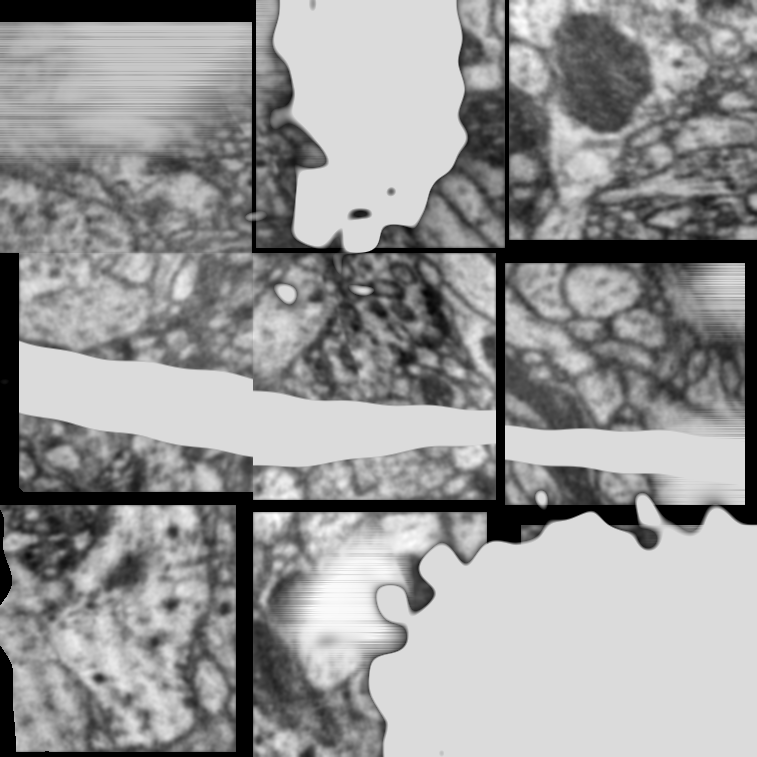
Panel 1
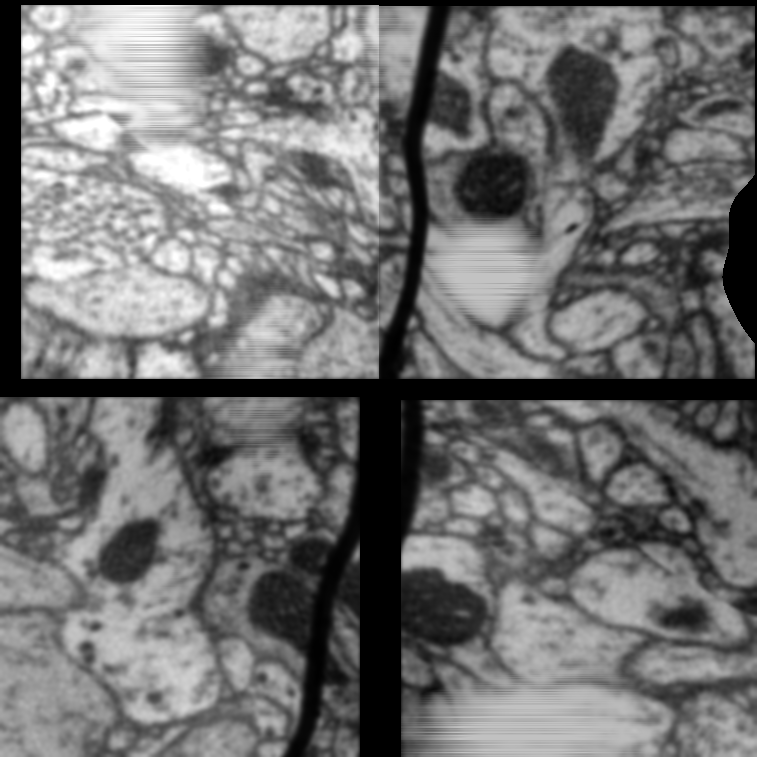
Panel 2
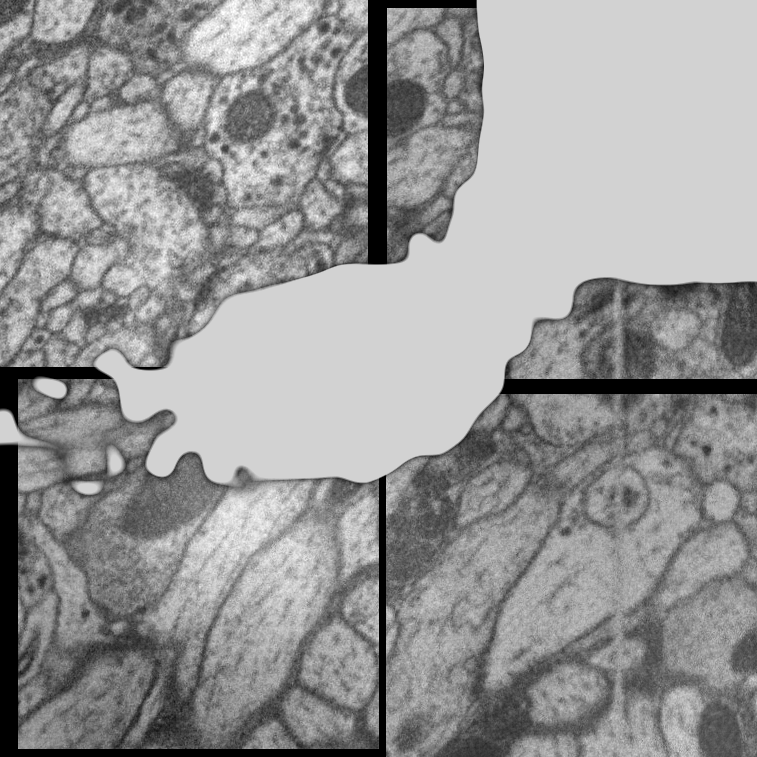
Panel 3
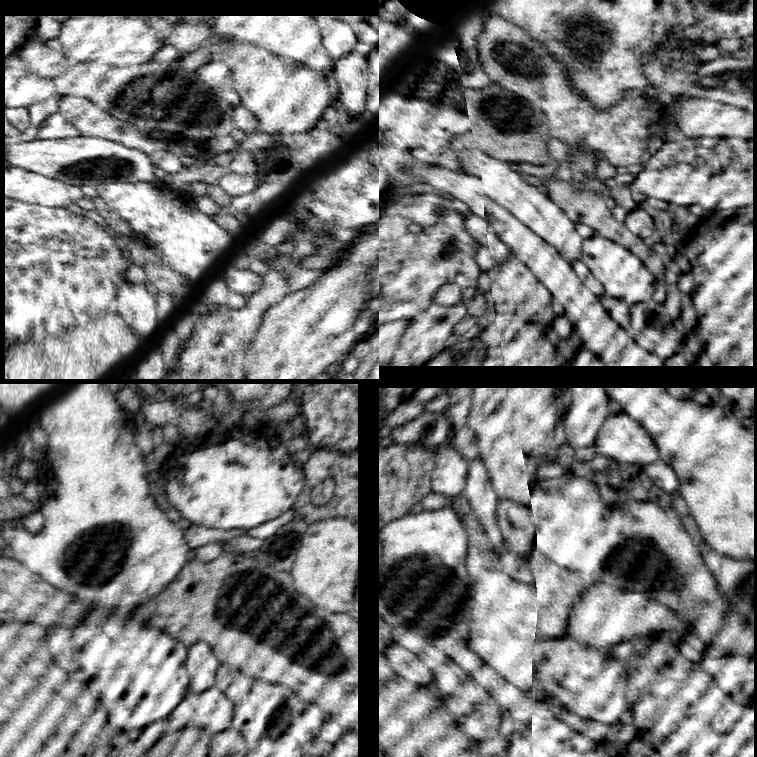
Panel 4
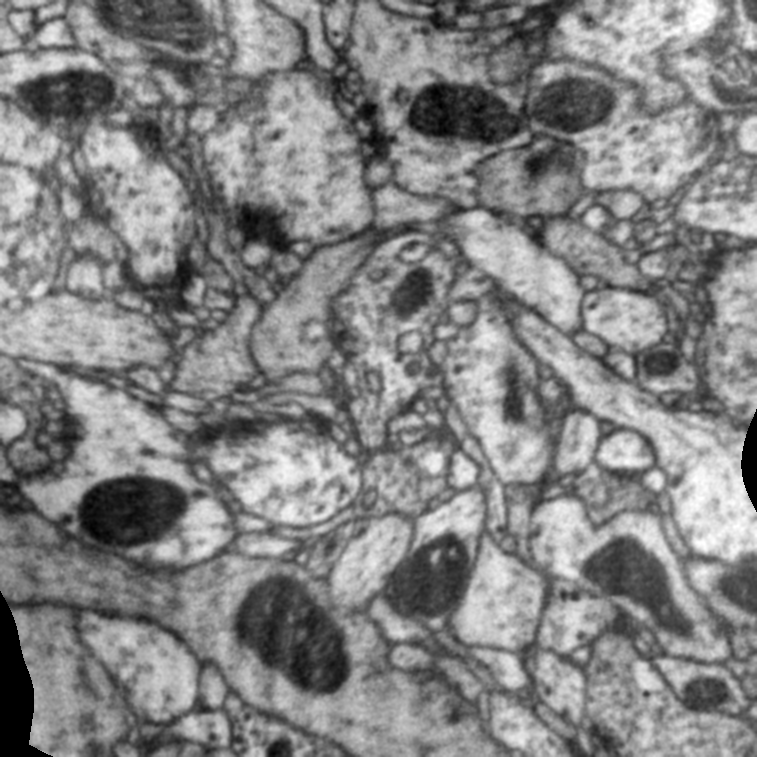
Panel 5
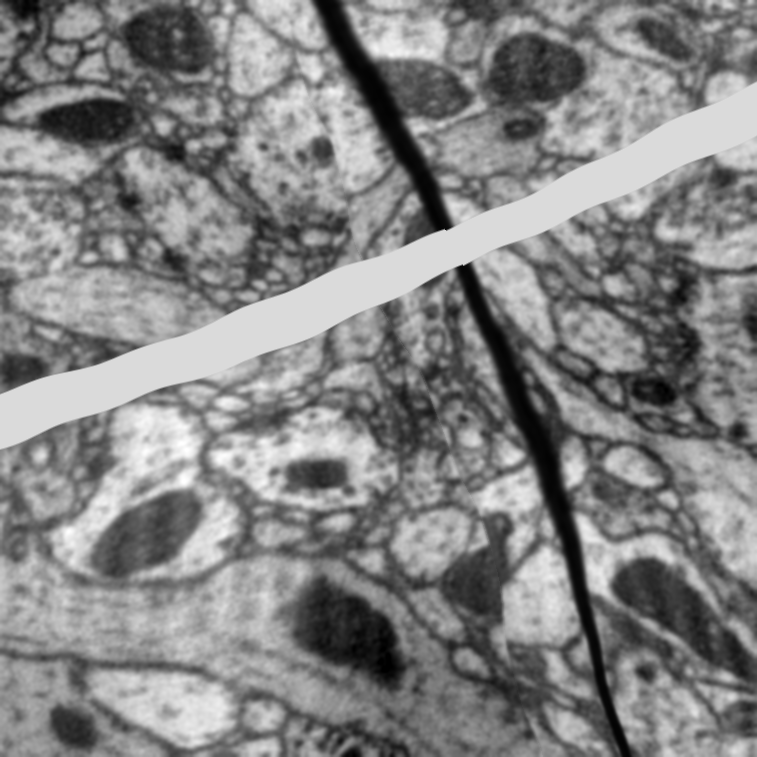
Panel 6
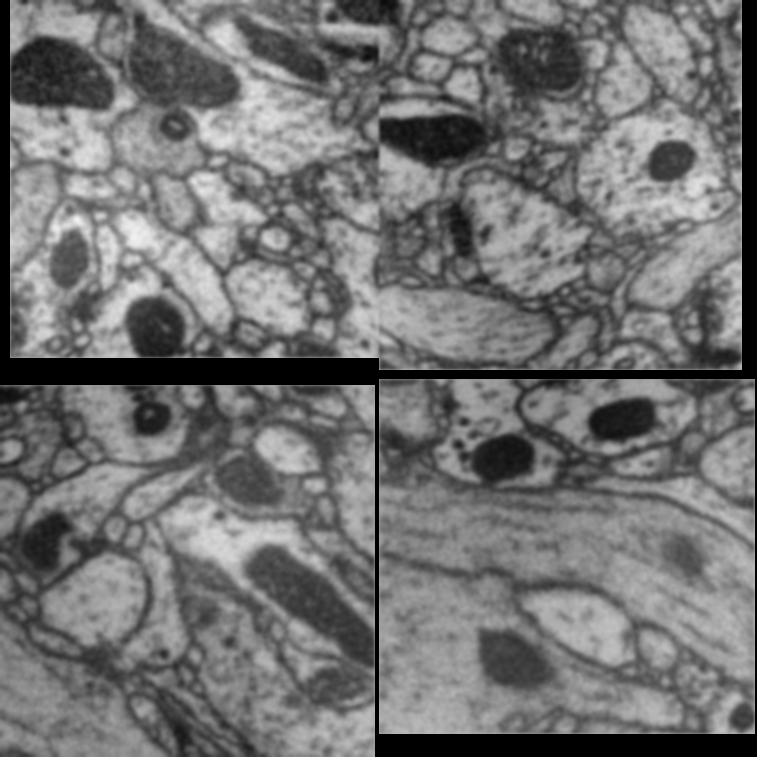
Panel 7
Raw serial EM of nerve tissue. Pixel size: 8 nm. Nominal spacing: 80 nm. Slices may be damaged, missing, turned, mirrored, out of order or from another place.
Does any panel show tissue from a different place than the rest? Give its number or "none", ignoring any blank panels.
3

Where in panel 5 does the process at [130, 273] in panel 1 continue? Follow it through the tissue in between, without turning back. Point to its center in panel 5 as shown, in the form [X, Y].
[85, 277]

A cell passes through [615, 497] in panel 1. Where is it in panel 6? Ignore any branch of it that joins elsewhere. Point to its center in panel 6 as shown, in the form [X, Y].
[631, 465]

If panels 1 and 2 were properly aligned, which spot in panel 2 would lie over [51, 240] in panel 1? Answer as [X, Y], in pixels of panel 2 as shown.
[99, 207]

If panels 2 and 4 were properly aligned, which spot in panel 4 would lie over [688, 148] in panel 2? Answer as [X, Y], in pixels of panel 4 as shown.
[692, 121]

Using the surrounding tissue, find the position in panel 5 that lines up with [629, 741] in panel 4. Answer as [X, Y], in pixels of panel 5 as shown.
[592, 739]

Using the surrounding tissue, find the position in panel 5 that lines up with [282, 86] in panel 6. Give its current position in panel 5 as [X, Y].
[286, 74]

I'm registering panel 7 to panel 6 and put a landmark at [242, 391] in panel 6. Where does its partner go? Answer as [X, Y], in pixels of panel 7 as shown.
[531, 363]

